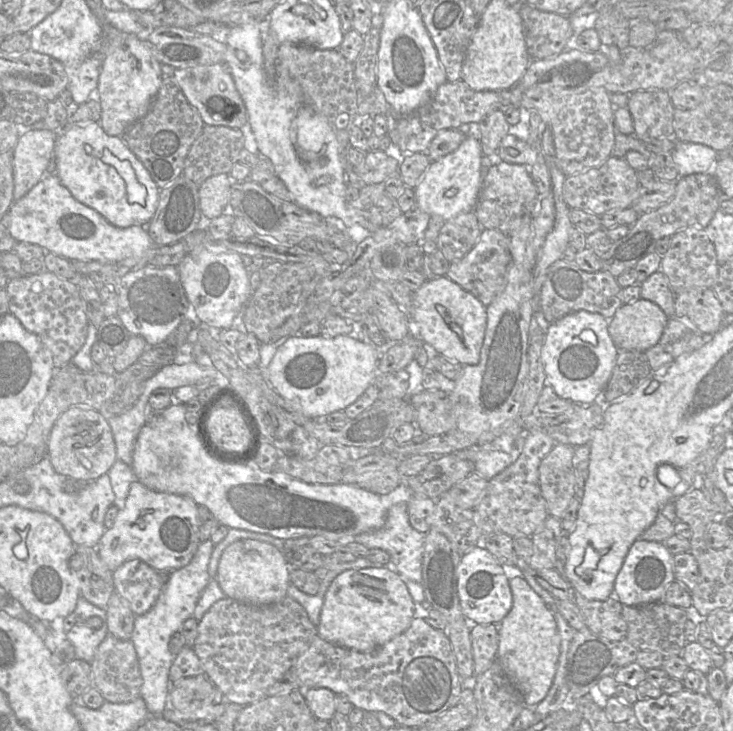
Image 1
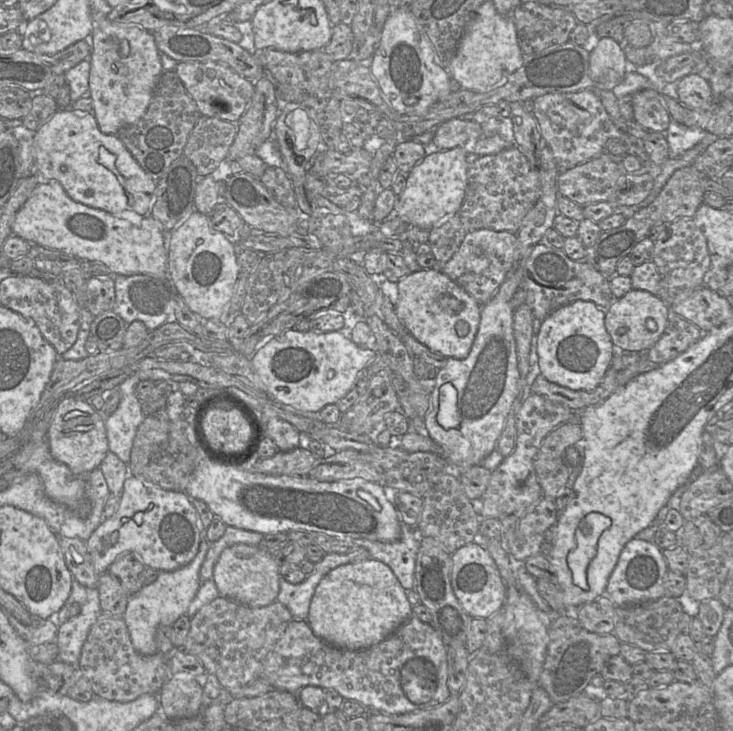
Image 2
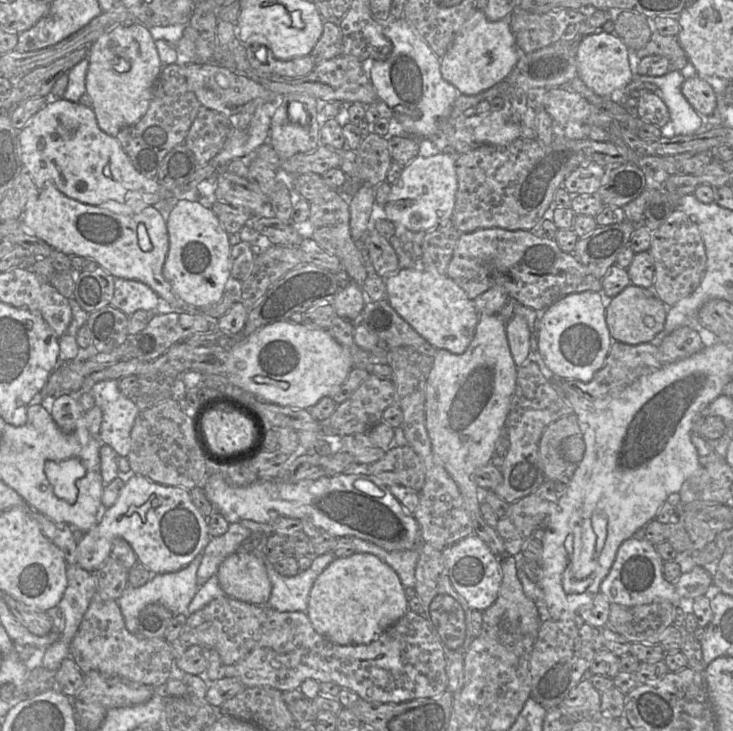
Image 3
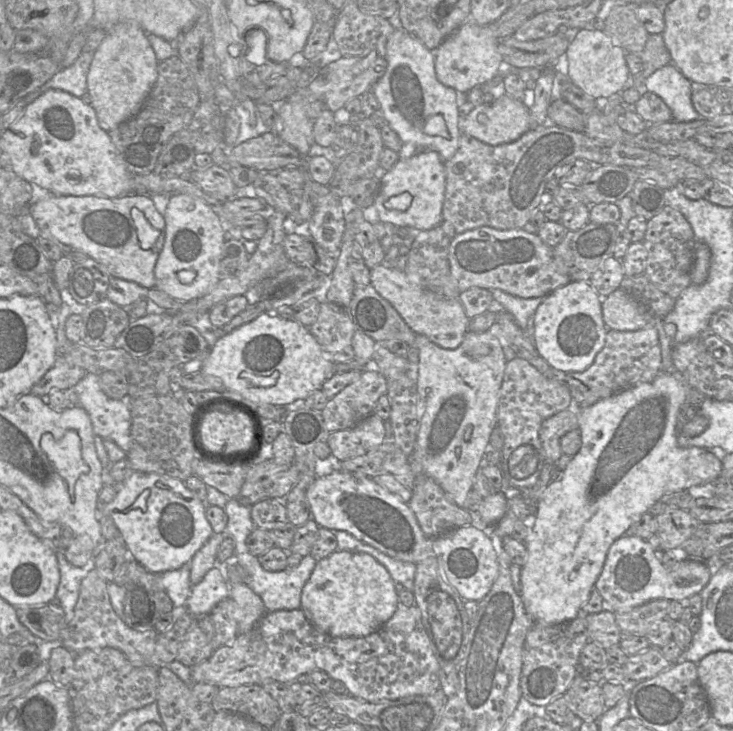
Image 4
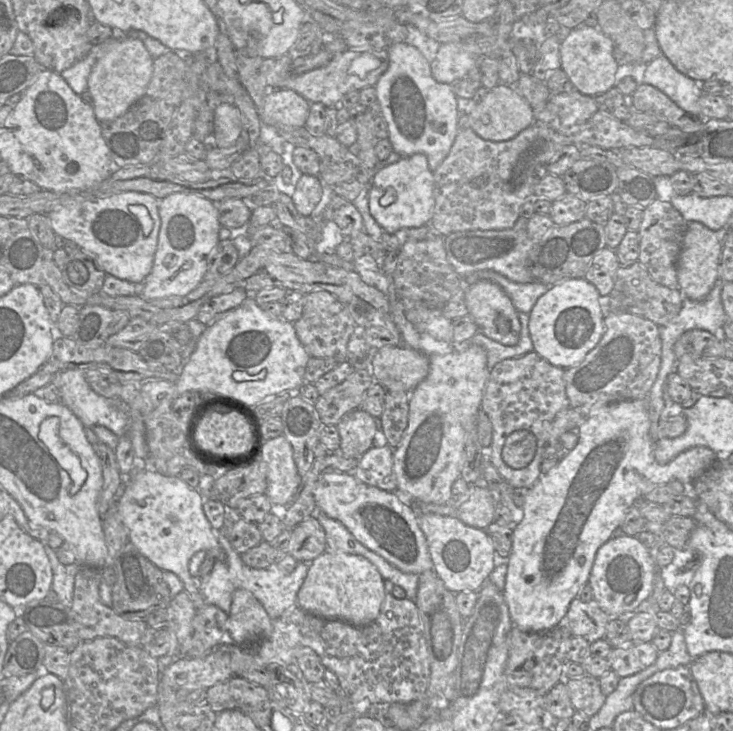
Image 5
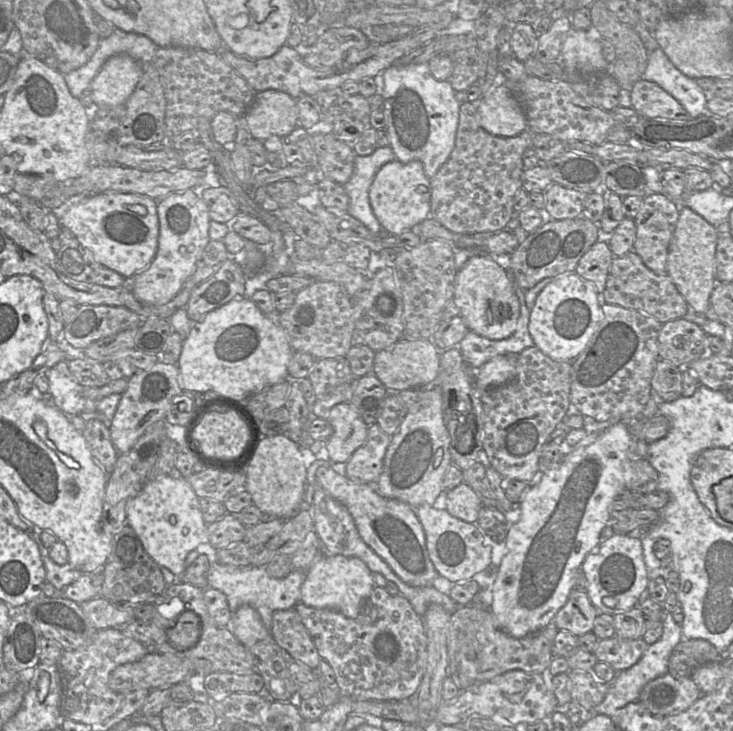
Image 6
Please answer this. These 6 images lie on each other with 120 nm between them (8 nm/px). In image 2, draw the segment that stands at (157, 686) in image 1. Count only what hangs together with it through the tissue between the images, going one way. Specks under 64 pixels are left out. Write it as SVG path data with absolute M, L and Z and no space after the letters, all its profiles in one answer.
M202 538L198 553L187 565L174 571L161 571L157 579L139 592L129 597L123 615L134 649L142 655L153 655L158 652L155 642L156 629L160 625L173 625L177 619L186 615L200 586L200 569L210 546L207 538Z

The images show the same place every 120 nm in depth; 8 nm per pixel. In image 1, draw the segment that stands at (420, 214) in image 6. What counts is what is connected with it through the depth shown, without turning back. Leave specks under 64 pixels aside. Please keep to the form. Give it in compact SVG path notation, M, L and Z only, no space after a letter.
M467 136L456 150L436 161L431 161L423 177L413 189L416 207L430 216L440 216L445 221L460 213L473 211L481 188L482 156L480 140Z

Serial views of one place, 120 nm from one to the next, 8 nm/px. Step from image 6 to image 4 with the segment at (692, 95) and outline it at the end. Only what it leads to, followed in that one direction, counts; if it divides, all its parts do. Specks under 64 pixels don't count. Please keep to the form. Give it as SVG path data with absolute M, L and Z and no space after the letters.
M673 63L659 68L644 82L648 91L658 95L667 104L675 121L690 122L702 118L691 100L692 82Z

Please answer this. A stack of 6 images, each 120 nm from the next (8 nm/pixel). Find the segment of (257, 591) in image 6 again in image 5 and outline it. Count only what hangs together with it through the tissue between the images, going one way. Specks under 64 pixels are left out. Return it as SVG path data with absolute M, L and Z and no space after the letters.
M227 507L227 523L222 529L216 531L217 539L226 554L225 561L216 560L213 569L208 576L198 580L198 588L206 604L219 607L225 613L230 612L232 595L237 589L245 589L251 592L254 597L262 604L271 620L279 618L288 609L297 606L297 594L306 578L309 563L298 562L294 570L290 573L282 573L275 565L266 569L254 569L241 560L225 534L229 520L241 518L235 509Z

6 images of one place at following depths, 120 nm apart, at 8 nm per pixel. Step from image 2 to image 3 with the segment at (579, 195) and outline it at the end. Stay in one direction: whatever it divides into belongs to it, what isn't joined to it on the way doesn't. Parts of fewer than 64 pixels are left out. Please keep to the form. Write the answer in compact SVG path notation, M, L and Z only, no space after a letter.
M596 163L585 164L573 170L561 187L564 187L570 195L594 195L602 185L605 170Z

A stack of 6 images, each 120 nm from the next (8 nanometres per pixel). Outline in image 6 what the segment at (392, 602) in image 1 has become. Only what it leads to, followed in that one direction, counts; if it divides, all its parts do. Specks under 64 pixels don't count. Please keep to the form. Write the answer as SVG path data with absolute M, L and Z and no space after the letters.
M322 554L307 570L299 602L308 607L331 609L348 618L356 618L374 587L373 573L359 558Z

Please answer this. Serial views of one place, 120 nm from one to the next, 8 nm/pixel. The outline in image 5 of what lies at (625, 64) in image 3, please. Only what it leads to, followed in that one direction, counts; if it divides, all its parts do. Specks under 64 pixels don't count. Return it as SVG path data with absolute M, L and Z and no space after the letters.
M580 25L563 38L560 45L561 68L576 90L587 96L595 97L615 87L618 63L613 56L613 41L599 28Z

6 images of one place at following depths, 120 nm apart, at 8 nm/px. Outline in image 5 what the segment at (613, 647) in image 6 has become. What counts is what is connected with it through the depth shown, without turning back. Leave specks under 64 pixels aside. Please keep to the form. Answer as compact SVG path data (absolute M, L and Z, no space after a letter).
M633 642L626 647L612 648L606 660L620 678L632 676L652 665L659 652L651 642Z

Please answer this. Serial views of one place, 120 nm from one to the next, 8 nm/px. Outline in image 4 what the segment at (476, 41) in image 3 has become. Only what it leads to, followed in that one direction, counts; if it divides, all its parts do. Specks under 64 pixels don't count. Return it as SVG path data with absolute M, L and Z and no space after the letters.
M468 19L450 34L437 48L435 73L437 79L445 86L467 93L477 85L494 78L503 62L497 49L498 39L494 37L489 26L479 25Z

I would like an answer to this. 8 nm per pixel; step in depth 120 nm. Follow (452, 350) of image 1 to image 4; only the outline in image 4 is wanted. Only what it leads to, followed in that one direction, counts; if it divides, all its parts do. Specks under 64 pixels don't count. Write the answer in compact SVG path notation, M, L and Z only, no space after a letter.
M386 264L370 269L371 285L397 310L416 333L445 349L456 349L468 332L470 318L458 298L445 297L429 288L417 275L400 271Z

